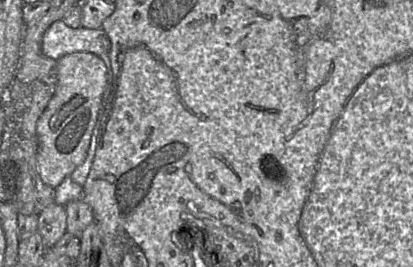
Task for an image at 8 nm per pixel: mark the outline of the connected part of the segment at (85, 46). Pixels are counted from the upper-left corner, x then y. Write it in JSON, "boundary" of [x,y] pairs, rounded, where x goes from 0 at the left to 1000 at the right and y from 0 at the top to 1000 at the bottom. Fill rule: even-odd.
{"boundary":[[[138,75],[109,116],[99,184],[109,210],[136,228],[179,195],[220,195],[252,228],[259,311],[274,315],[266,228],[269,154],[247,105],[215,109],[201,97],[172,105],[153,75]]]}

